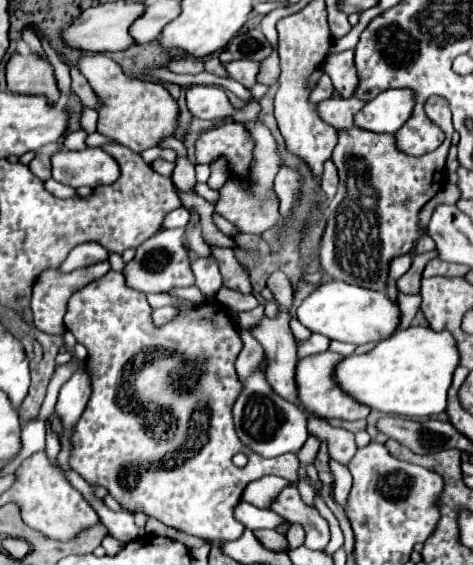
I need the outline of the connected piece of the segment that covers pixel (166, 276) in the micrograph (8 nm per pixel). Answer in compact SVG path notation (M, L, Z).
M167 229L139 245L135 259L123 269L127 287L141 293L165 293L177 287L191 287L195 283L195 277L191 275L191 261L183 245L183 233L185 229Z

